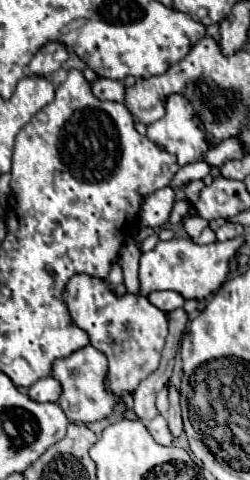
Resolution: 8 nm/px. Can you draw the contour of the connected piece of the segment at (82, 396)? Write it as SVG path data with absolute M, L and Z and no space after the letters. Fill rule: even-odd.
M87 345L79 351L75 351L71 357L55 361L53 363L53 377L61 381L63 393L59 399L61 409L65 411L69 421L83 421L83 423L93 423L99 419L107 419L117 405L115 395L107 389L107 357L99 353L93 345Z

